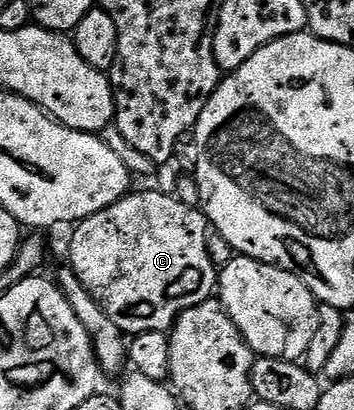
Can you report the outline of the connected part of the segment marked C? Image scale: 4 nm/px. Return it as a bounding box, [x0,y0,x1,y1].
[69,190,219,336]

